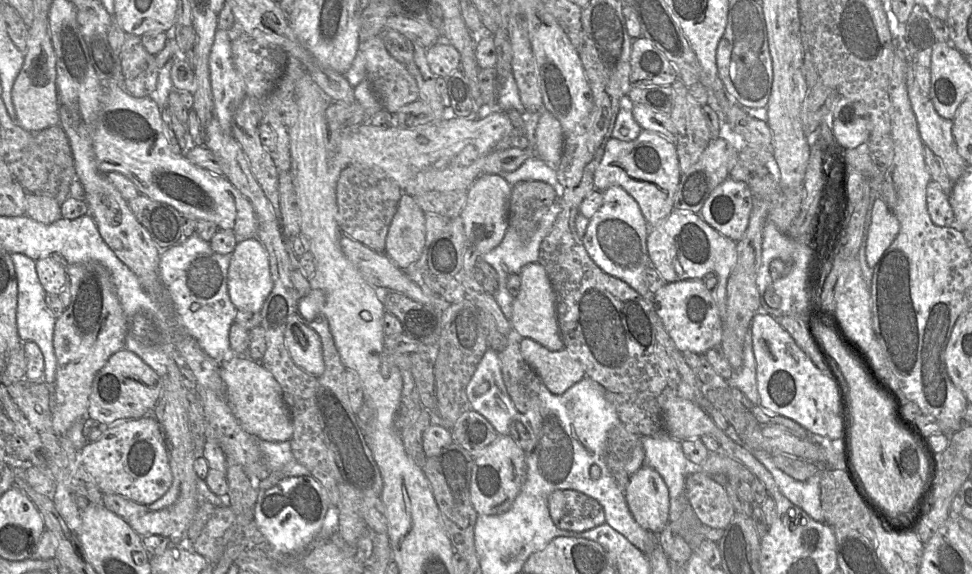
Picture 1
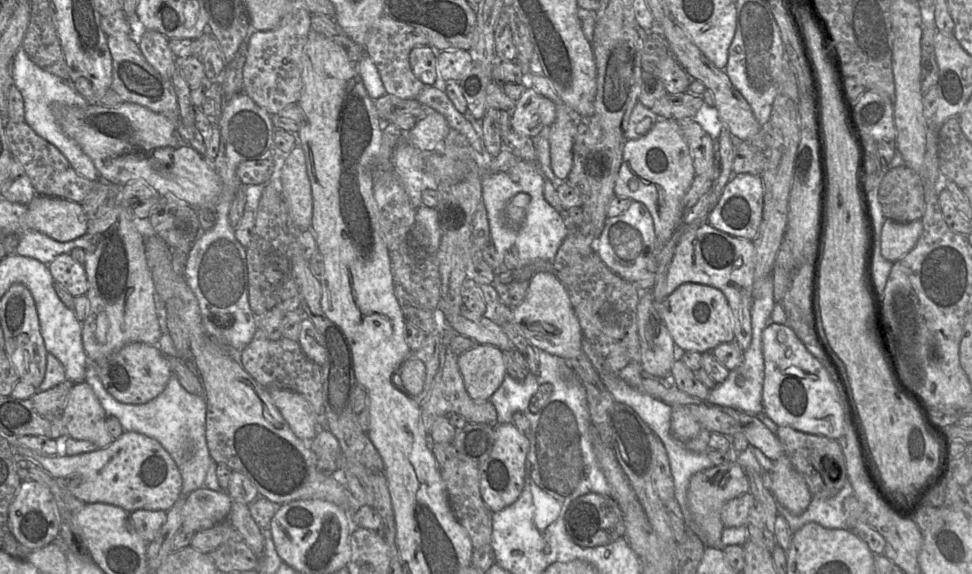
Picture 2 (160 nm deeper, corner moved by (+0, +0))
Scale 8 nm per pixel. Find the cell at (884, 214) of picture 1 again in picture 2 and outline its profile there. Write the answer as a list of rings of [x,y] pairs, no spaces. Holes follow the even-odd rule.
[[[886,218],[880,236],[880,251],[883,258],[896,262],[916,245],[923,225],[921,220],[899,223]]]

